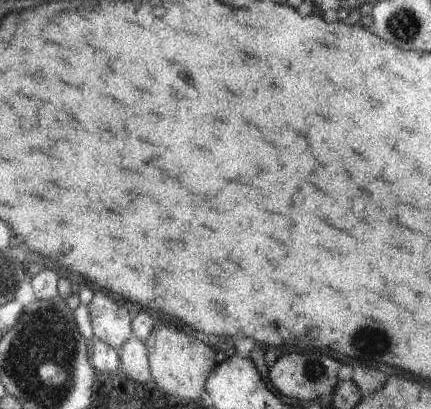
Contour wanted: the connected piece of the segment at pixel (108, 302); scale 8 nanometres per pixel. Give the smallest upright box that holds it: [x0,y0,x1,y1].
[86,292,131,349]

